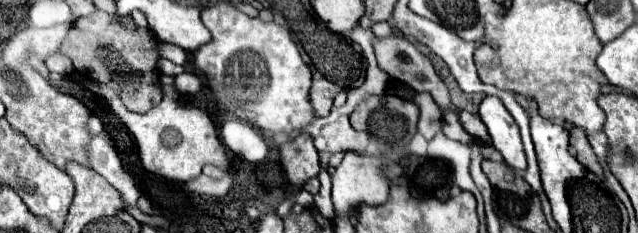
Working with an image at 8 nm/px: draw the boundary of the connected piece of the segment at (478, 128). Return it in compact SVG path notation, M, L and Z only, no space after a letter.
M464 110L458 112L458 116L460 116L460 122L462 122L464 130L466 130L468 134L472 134L474 138L484 140L484 138L488 136L488 128L486 128L486 124L480 120L480 116L470 114L470 112L464 112Z

